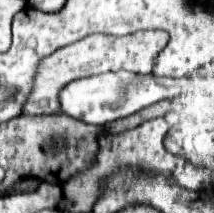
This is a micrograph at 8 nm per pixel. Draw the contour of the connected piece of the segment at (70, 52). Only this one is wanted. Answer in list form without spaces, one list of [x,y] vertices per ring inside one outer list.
[[[149,30],[141,34],[131,34],[125,38],[117,36],[105,36],[105,34],[91,34],[89,38],[83,38],[81,42],[75,42],[73,46],[65,46],[57,52],[53,52],[49,58],[41,60],[41,66],[37,70],[35,86],[33,86],[33,98],[29,98],[29,106],[25,106],[27,114],[57,114],[61,112],[59,104],[59,92],[73,80],[111,72],[111,70],[129,70],[137,74],[151,74],[155,58],[159,52],[167,46],[169,34],[163,30]]]

